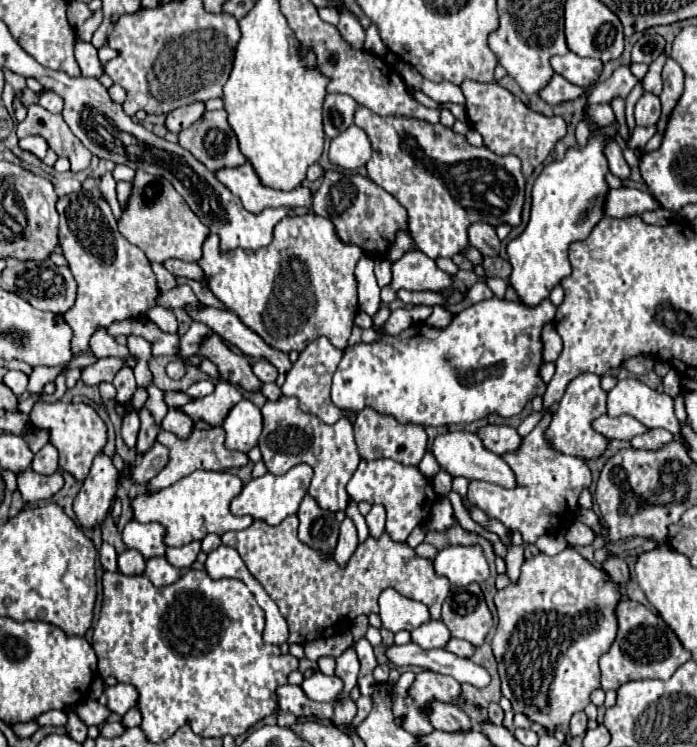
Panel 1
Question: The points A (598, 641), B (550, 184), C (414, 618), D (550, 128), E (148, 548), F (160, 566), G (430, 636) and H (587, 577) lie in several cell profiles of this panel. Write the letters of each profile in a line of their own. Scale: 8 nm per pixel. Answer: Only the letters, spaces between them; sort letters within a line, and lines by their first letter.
A H
B
C
D
E
F
G

